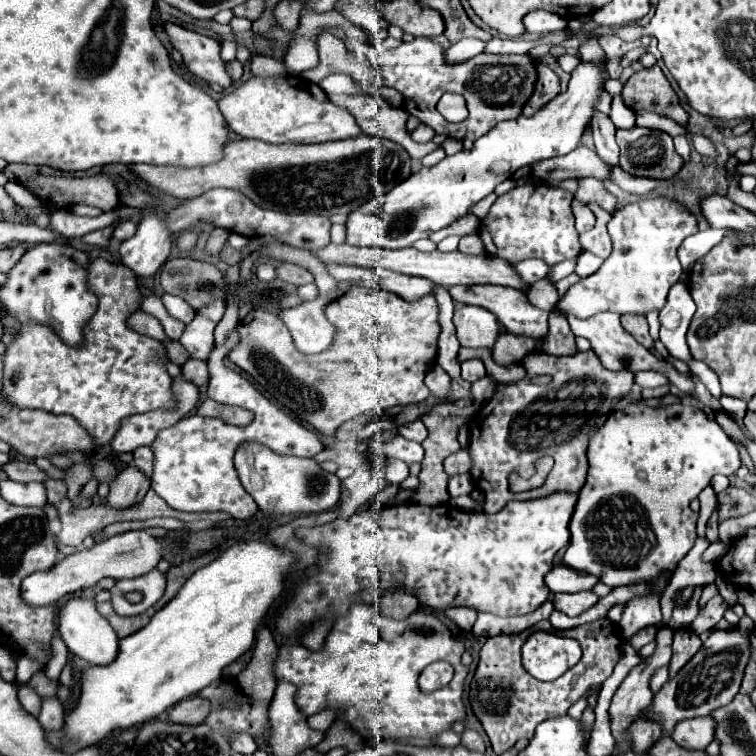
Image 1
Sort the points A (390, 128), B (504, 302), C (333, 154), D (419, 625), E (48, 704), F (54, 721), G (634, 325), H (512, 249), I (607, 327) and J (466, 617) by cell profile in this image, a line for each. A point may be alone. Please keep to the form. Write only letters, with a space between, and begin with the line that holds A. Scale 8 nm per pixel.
A
B
C
D
E F
G
H
I
J

